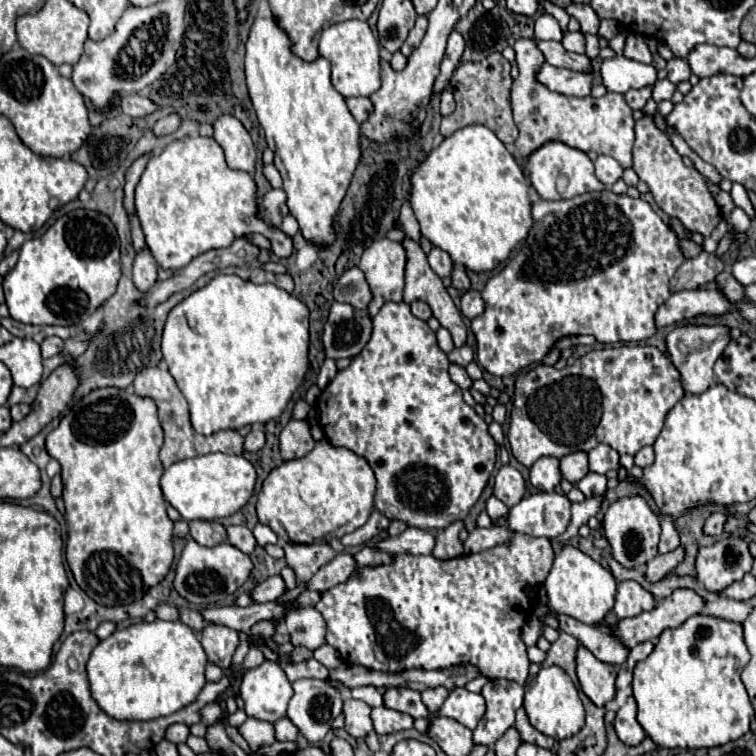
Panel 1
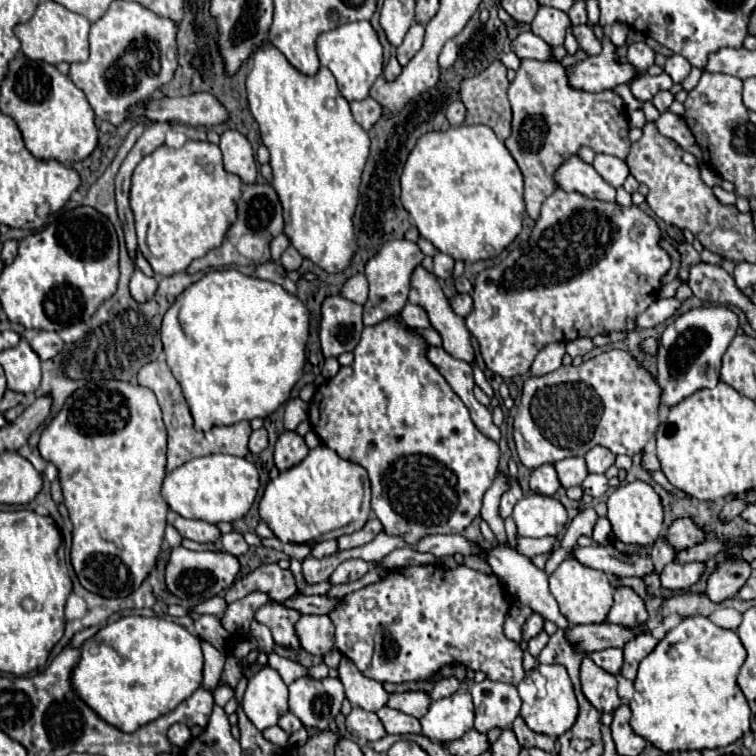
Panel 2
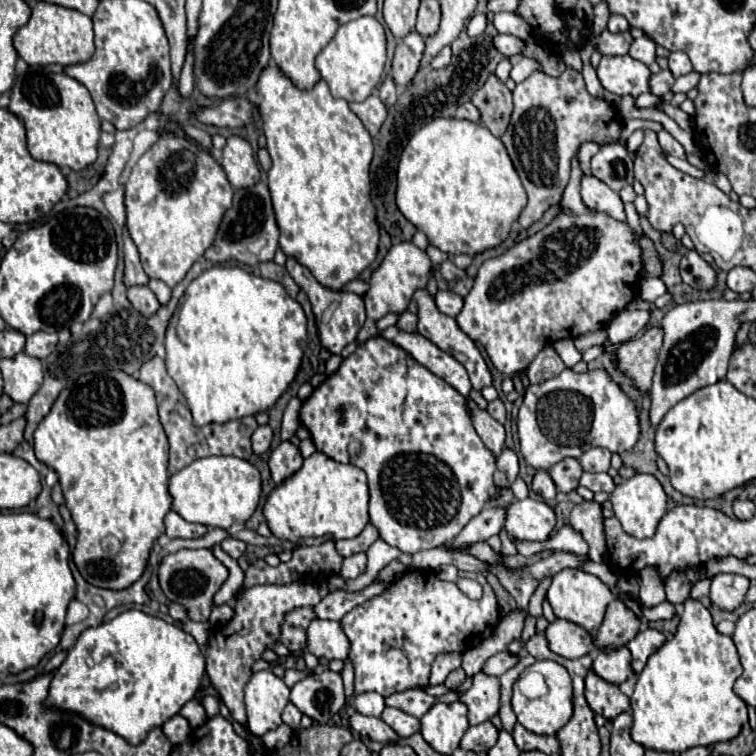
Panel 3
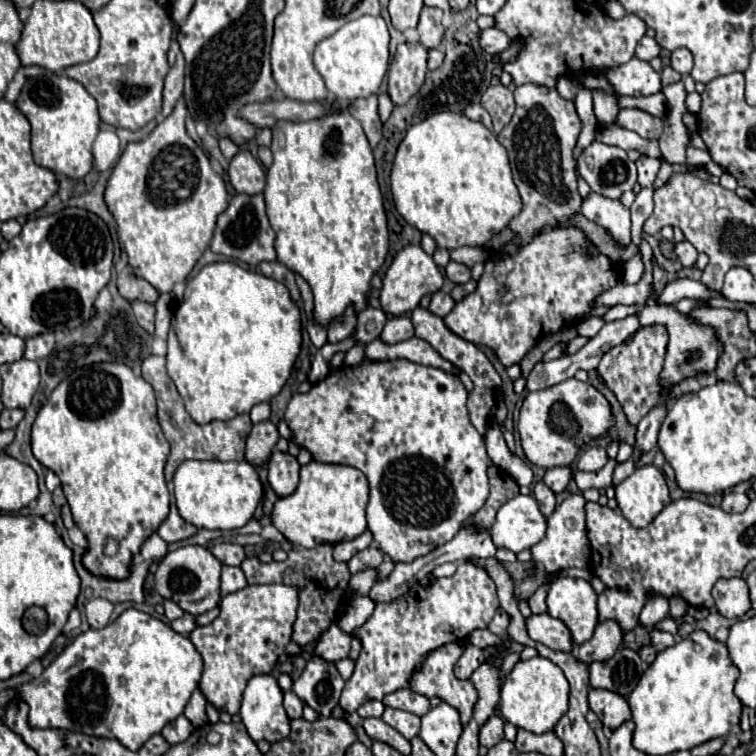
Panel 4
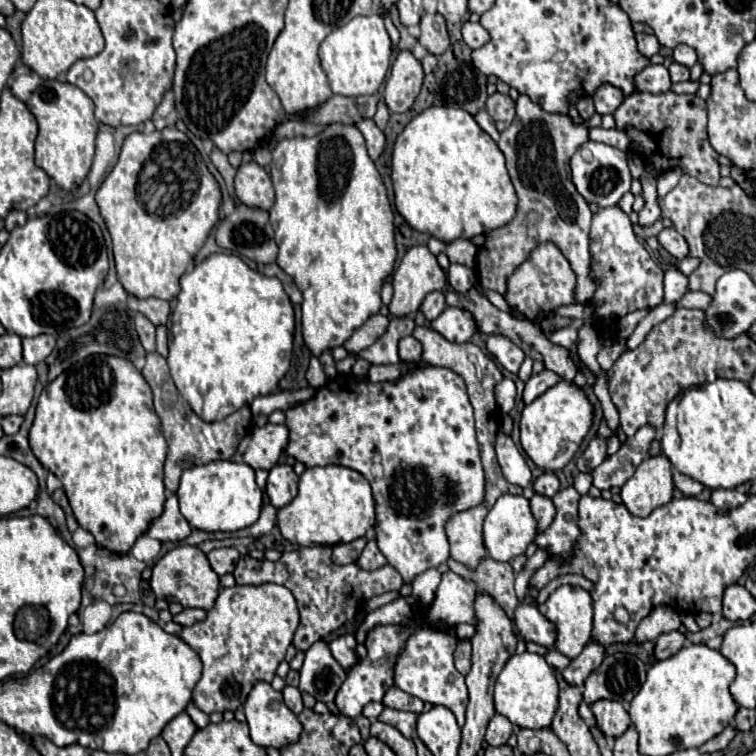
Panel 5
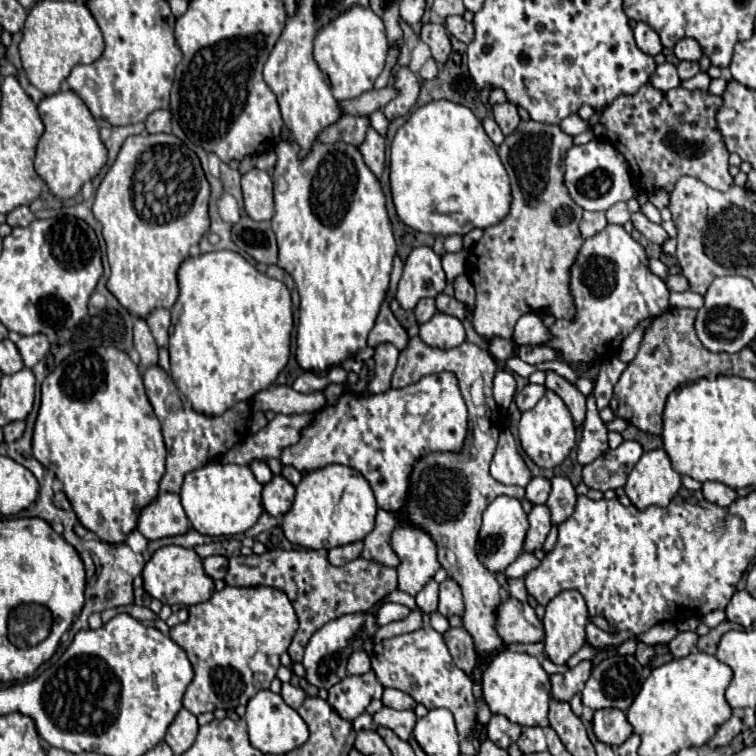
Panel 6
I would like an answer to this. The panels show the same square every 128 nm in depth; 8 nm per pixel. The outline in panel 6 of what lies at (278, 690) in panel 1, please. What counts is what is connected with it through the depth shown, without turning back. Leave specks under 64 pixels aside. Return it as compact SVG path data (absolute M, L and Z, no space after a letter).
M262 690L250 698L244 720L248 724L250 744L262 754L288 754L308 740L308 726L300 718L300 714L290 708L280 694L272 694L270 690Z

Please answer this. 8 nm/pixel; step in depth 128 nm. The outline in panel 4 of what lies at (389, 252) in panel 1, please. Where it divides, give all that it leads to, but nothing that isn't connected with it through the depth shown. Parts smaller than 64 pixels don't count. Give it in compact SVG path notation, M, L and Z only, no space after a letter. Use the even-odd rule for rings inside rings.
M406 246L406 248L402 248L394 256L390 268L386 270L384 286L382 286L382 292L380 292L382 310L386 314L392 314L392 316L408 314L408 312L412 312L418 306L418 302L420 302L422 296L438 292L442 288L442 282L444 282L444 276L440 274L440 270L434 264L432 256L426 254L422 250L422 246ZM356 344L354 348L350 348L350 350L346 352L344 364L346 364L346 366L358 366L362 360L364 360L364 348L360 348L360 344Z

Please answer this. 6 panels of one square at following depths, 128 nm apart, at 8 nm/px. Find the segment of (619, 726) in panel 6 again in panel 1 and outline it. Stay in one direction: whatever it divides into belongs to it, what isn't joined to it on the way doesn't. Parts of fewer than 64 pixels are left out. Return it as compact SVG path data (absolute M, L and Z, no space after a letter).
M580 646L580 652L576 656L576 672L580 680L582 692L596 704L596 706L606 706L610 700L614 700L616 694L616 676L618 676L618 666L604 664L592 656L584 646Z

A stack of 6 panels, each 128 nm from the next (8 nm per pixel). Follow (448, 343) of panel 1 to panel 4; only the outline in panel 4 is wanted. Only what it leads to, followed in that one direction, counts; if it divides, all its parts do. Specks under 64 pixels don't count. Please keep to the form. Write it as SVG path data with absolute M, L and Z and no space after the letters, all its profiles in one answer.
M396 316L396 318L390 318L386 322L380 340L384 344L396 344L396 342L408 340L412 336L414 336L414 326L412 326L410 316Z

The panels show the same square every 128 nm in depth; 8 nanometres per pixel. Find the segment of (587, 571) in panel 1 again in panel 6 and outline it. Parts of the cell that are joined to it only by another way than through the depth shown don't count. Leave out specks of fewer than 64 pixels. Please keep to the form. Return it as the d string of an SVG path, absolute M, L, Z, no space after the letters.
M564 590L556 598L552 598L546 606L544 614L544 654L554 662L554 664L566 664L572 654L576 654L582 644L586 642L584 626L588 622L588 608L580 592L576 590Z

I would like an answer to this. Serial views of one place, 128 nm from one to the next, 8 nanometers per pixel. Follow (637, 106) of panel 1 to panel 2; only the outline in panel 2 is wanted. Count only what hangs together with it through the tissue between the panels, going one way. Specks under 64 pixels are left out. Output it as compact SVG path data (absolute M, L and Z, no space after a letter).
M662 72L662 74L658 74L658 76L650 76L650 74L642 74L640 76L640 80L636 80L636 84L632 84L632 94L638 98L638 100L642 100L642 102L648 102L648 100L652 100L652 96L656 94L656 92L660 92L660 90L670 90L672 88L672 78L666 74L666 72Z

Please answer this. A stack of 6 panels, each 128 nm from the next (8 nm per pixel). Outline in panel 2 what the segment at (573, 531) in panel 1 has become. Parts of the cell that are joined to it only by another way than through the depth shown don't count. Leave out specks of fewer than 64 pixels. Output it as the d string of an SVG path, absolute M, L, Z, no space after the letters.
M548 536L544 540L532 540L532 538L518 538L518 546L516 550L528 558L534 558L538 554L546 554L550 552L554 546L554 538Z

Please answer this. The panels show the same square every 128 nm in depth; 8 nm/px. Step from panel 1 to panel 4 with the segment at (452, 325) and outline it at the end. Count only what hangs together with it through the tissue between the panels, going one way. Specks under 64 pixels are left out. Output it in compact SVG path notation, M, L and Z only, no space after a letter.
M416 308L416 310L412 312L412 322L414 322L414 328L416 328L416 336L418 336L418 338L426 340L442 358L446 358L448 362L452 362L456 368L464 370L464 372L470 376L470 380L474 382L474 390L468 394L470 420L472 420L474 428L476 428L482 436L486 436L486 426L490 424L490 412L492 412L492 408L494 408L494 404L496 404L496 392L498 392L498 388L502 386L500 374L496 372L496 368L492 366L492 362L486 358L486 354L484 354L476 344L472 344L472 342L468 342L468 340L462 340L460 336L456 336L454 332L450 332L450 330L444 326L444 322L442 322L440 316L434 316L434 314L428 312L426 308Z

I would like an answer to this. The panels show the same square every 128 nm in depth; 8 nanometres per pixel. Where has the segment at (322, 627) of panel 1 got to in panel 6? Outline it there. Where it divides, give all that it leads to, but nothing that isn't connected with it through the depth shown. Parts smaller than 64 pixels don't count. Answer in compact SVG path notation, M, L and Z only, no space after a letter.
M354 652L348 660L348 674L362 676L370 670L370 658L366 652Z

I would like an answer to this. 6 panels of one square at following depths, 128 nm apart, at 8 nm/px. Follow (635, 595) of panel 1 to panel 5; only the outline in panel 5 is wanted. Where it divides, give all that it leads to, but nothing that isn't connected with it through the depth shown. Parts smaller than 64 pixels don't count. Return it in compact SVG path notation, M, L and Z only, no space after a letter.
M590 642L580 656L576 656L570 666L566 670L562 670L562 676L564 680L570 684L570 686L582 686L584 680L588 678L588 674L592 674L600 662L604 658L604 646L596 644L596 642Z

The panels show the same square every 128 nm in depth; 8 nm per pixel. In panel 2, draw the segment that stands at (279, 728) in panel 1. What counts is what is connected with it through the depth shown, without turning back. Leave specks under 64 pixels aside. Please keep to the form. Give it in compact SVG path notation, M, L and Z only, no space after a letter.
M286 712L286 714L280 718L278 726L280 726L282 730L286 730L286 732L296 732L296 730L302 728L302 722L300 722L292 712Z

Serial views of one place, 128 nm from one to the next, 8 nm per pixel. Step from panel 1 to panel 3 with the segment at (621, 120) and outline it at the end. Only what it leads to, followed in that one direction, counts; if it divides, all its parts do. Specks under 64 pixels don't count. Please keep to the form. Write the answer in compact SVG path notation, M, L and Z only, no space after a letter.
M566 68L564 74L560 74L558 78L552 78L544 72L532 72L524 82L516 84L514 88L514 114L512 114L512 122L506 130L506 134L500 138L508 150L508 156L524 184L524 190L528 194L528 204L522 210L518 224L520 226L532 226L534 222L538 222L542 218L542 214L550 208L560 204L562 196L564 196L564 188L568 184L570 178L570 160L576 152L576 148L582 142L596 142L596 144L610 144L616 142L620 136L620 114L616 116L614 106L596 100L594 96L590 96L586 92L582 74L572 72L570 68Z

